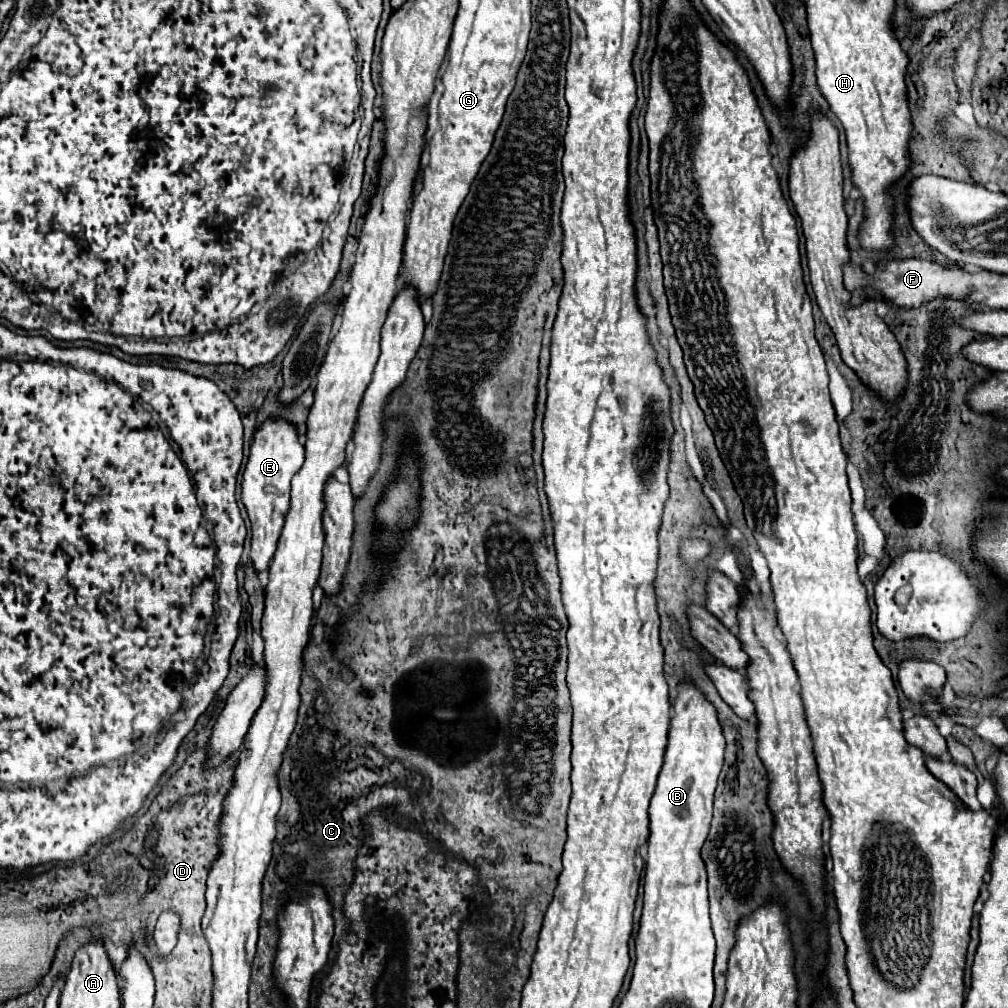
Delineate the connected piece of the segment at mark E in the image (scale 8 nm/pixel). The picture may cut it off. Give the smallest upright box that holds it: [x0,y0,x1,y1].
[242,421,304,573]

